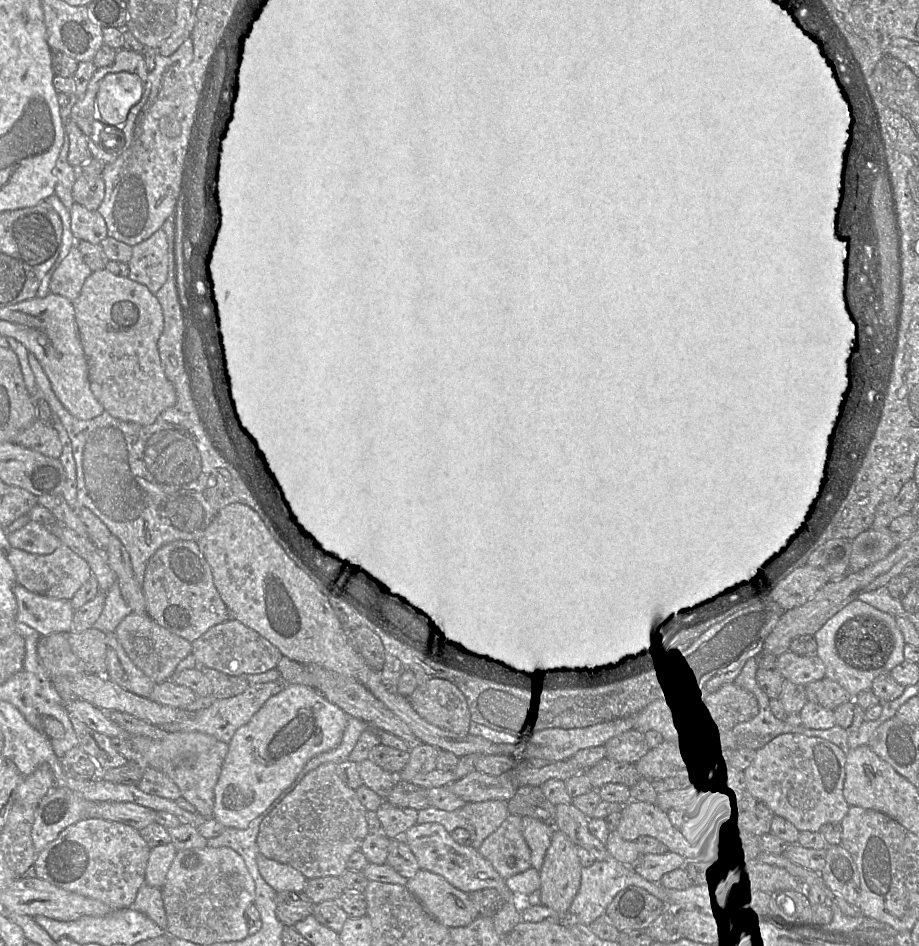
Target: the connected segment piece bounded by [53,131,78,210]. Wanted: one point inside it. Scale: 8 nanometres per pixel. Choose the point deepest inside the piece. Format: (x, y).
(66, 175)

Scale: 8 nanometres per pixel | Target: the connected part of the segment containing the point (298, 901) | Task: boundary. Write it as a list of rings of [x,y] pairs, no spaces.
[[[282,891],[276,893],[276,917],[285,926],[294,926],[297,922],[312,914],[314,903],[304,891]]]

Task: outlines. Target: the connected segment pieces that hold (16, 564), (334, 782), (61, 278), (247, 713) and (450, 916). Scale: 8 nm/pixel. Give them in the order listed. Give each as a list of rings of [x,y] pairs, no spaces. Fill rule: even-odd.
[[[59,542],[57,549],[49,555],[32,555],[18,549],[11,549],[7,560],[14,570],[16,584],[41,598],[71,600],[77,590],[92,576],[86,561],[67,546]]]
[[[326,762],[309,771],[295,788],[262,820],[257,836],[259,852],[265,857],[287,864],[307,879],[337,876],[347,870],[349,857],[369,834],[367,809],[359,801],[356,791],[349,788],[338,775],[338,764]]]
[[[74,246],[54,271],[49,283],[49,292],[74,301],[91,273],[80,251]]]
[[[282,680],[249,684],[249,687],[243,693],[231,698],[215,700],[208,708],[196,711],[194,715],[189,716],[187,719],[173,722],[168,728],[168,732],[165,732],[199,732],[214,736],[217,740],[229,744],[235,732],[246,725],[267,700],[281,692],[285,686],[286,683]]]
[[[420,869],[405,887],[435,920],[448,928],[467,926],[480,916],[467,893],[428,870]]]

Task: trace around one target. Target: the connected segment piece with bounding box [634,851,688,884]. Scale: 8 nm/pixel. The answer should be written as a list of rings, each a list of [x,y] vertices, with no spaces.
[[[671,851],[645,854],[636,862],[634,871],[646,880],[659,884],[664,874],[685,867],[687,861],[683,856]]]

